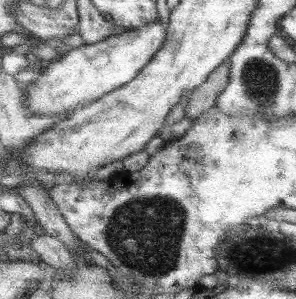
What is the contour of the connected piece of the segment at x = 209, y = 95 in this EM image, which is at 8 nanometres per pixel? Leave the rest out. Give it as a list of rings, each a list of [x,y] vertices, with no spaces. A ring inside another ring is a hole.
[[[224,64],[208,79],[202,86],[197,87],[192,95],[187,106],[187,117],[195,120],[208,110],[217,107],[220,96],[225,92],[225,89],[230,85],[230,64]]]

